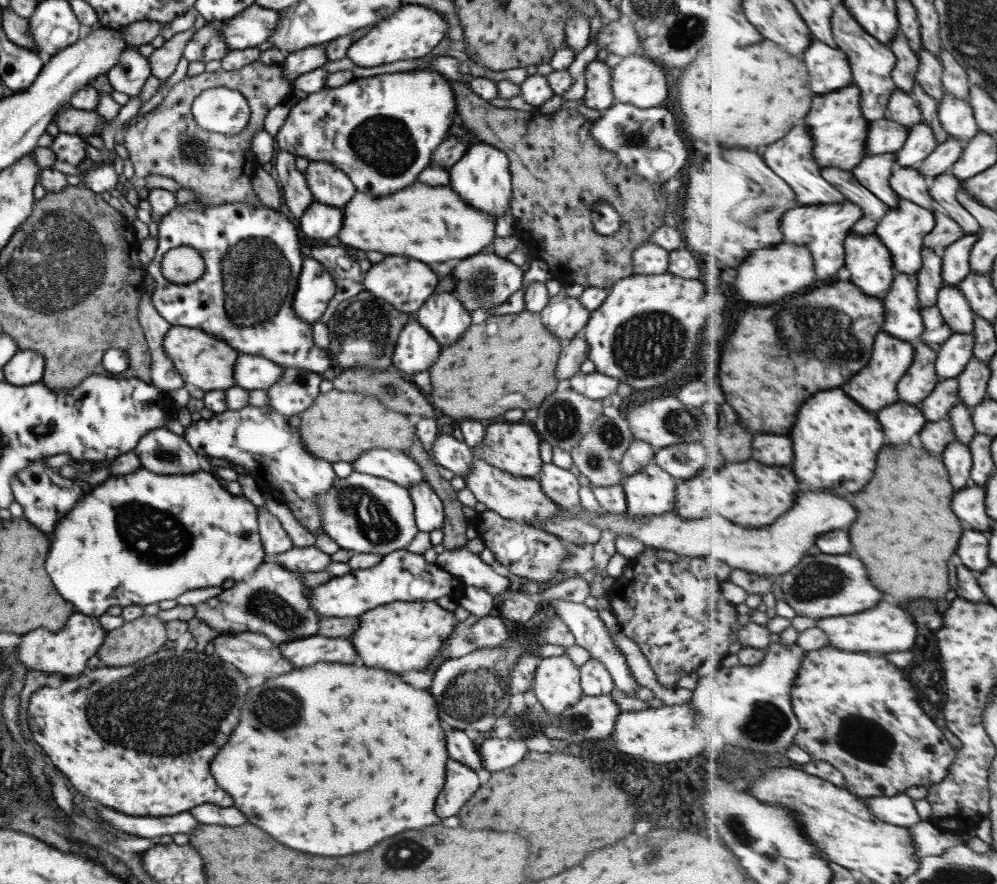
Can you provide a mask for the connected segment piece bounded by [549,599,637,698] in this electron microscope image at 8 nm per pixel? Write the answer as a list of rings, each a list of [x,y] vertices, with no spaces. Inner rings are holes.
[[[553,599],[549,603],[551,608],[553,608],[553,612],[567,625],[567,628],[573,635],[575,644],[581,646],[581,648],[585,648],[589,652],[591,659],[597,659],[601,661],[601,664],[605,665],[605,669],[611,675],[614,688],[622,690],[626,696],[634,696],[635,698],[634,693],[637,684],[625,664],[624,656],[614,645],[608,629],[605,628],[605,625],[597,616],[597,611],[589,609],[583,603],[574,603],[559,599]]]

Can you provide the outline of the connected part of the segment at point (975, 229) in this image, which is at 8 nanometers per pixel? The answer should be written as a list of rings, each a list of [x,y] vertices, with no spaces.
[[[948,171],[941,176],[934,177],[930,183],[931,196],[945,213],[961,226],[965,235],[977,235],[981,230],[980,223],[961,205],[958,199],[962,181],[952,171]]]

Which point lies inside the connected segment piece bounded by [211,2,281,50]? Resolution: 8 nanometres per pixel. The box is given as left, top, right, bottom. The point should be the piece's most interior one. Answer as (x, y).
(253, 25)

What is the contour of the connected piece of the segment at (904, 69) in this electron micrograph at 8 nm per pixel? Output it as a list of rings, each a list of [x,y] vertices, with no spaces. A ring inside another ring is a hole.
[[[903,32],[896,35],[890,47],[894,49],[899,60],[898,66],[894,70],[897,90],[901,88],[901,90],[910,93],[916,85],[915,75],[919,71],[921,60],[919,60],[918,54],[913,52],[913,48],[911,48],[911,44]]]

